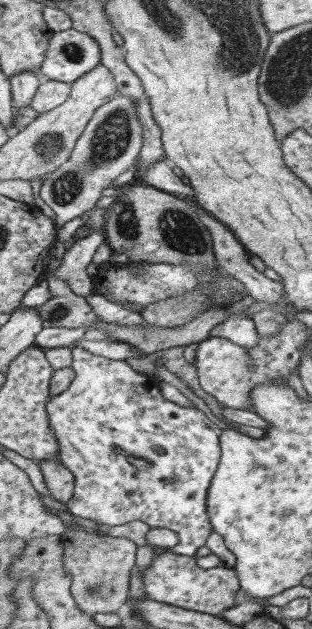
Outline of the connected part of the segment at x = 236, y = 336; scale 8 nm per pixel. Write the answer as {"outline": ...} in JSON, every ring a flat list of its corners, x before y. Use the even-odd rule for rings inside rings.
{"outline":[[245,296,237,303,226,307,227,319,221,325,213,327,207,337,219,336,231,340,231,343,253,350,255,342,259,341,252,319,247,316,247,306,255,302,251,296]]}

